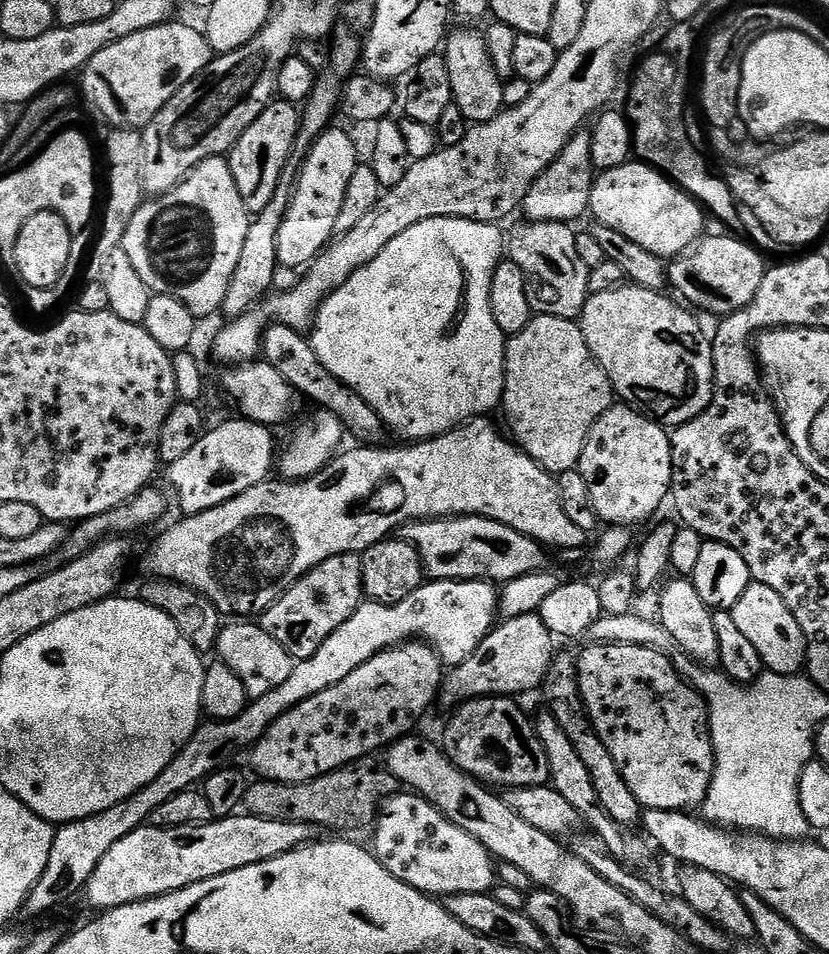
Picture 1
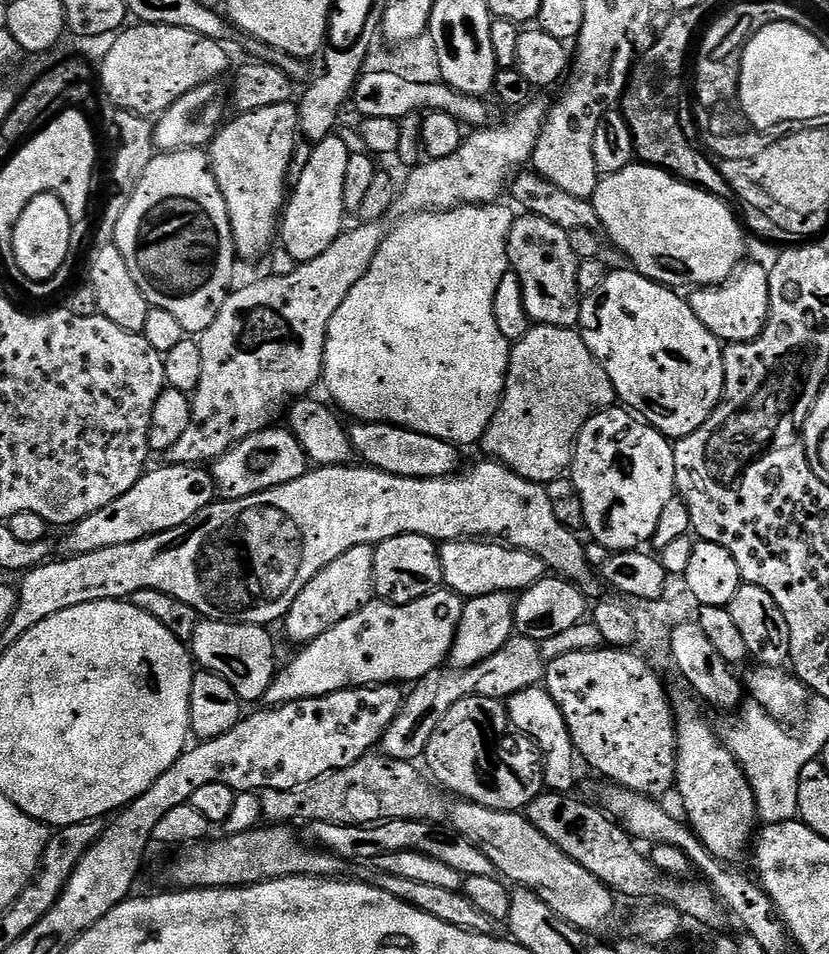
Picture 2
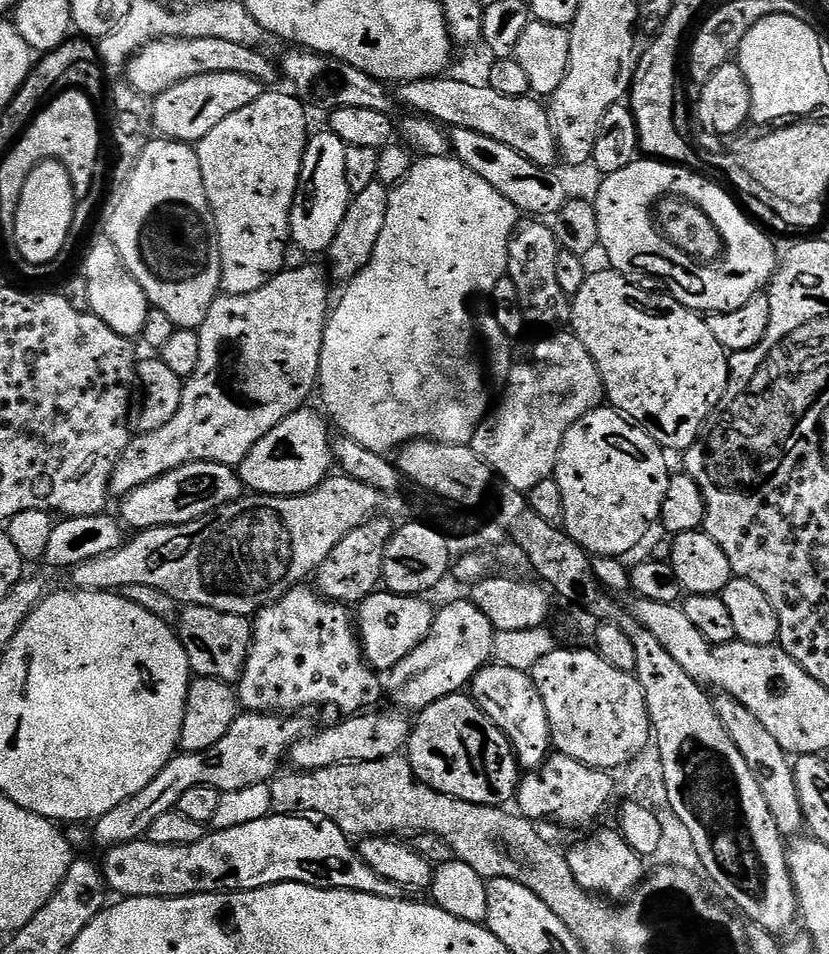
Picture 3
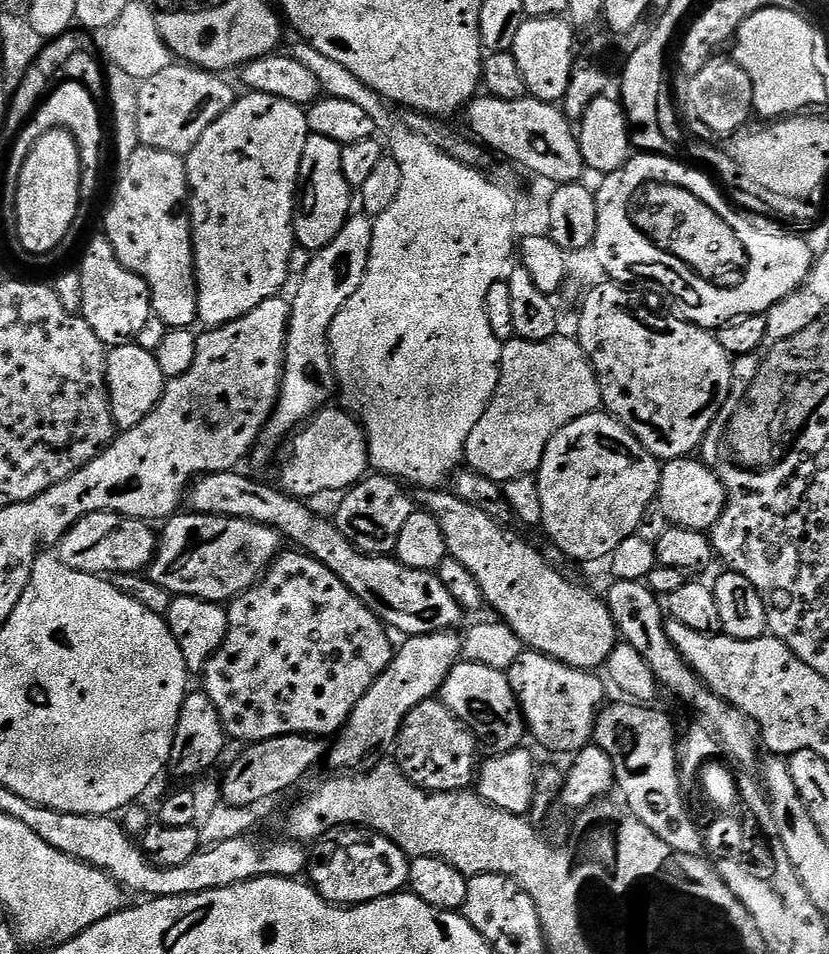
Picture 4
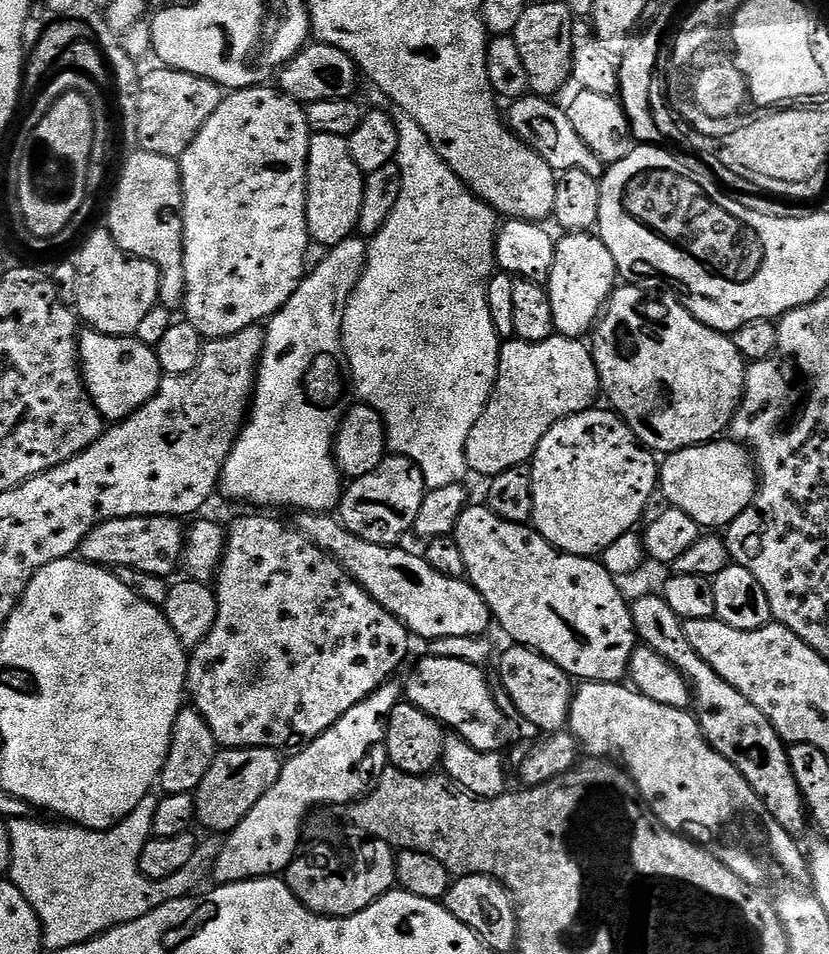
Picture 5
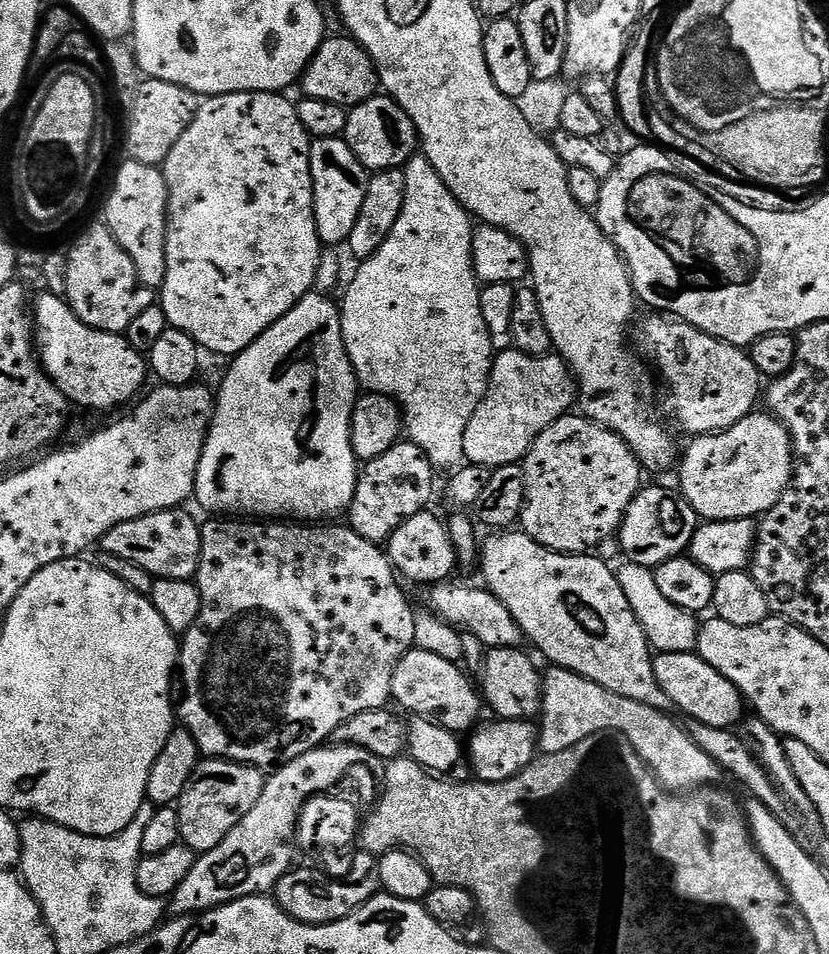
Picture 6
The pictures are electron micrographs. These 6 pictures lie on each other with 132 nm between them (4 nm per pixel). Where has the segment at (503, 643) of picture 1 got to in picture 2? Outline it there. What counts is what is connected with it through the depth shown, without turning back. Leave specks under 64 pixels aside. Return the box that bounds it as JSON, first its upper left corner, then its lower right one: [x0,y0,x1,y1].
[378,634,546,761]

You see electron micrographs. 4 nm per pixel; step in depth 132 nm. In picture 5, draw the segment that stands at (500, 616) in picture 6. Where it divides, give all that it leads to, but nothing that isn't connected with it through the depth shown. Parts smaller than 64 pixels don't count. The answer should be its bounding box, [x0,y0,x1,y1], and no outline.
[294,512,493,642]

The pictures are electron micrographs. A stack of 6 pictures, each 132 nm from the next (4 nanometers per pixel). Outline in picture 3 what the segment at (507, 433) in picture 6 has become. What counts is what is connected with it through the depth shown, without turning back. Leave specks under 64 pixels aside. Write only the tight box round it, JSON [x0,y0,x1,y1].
[471,334,605,494]

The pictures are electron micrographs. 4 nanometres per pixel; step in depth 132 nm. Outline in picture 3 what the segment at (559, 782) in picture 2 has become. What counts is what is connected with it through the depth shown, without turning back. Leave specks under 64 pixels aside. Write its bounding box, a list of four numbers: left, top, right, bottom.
[470,662,553,773]

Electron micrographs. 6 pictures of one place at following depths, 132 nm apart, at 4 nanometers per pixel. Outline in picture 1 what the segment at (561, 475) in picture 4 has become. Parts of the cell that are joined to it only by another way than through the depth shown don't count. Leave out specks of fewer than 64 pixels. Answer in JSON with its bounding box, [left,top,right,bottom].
[579,406,672,526]

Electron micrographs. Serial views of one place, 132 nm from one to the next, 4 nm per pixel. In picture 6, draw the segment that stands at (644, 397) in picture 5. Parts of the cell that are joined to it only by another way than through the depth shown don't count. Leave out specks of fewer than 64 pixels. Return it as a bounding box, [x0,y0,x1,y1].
[632,314,762,437]

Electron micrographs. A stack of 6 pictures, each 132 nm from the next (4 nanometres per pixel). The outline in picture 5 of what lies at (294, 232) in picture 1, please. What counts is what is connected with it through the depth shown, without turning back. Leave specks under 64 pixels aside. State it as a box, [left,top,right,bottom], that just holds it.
[306,134,365,249]

